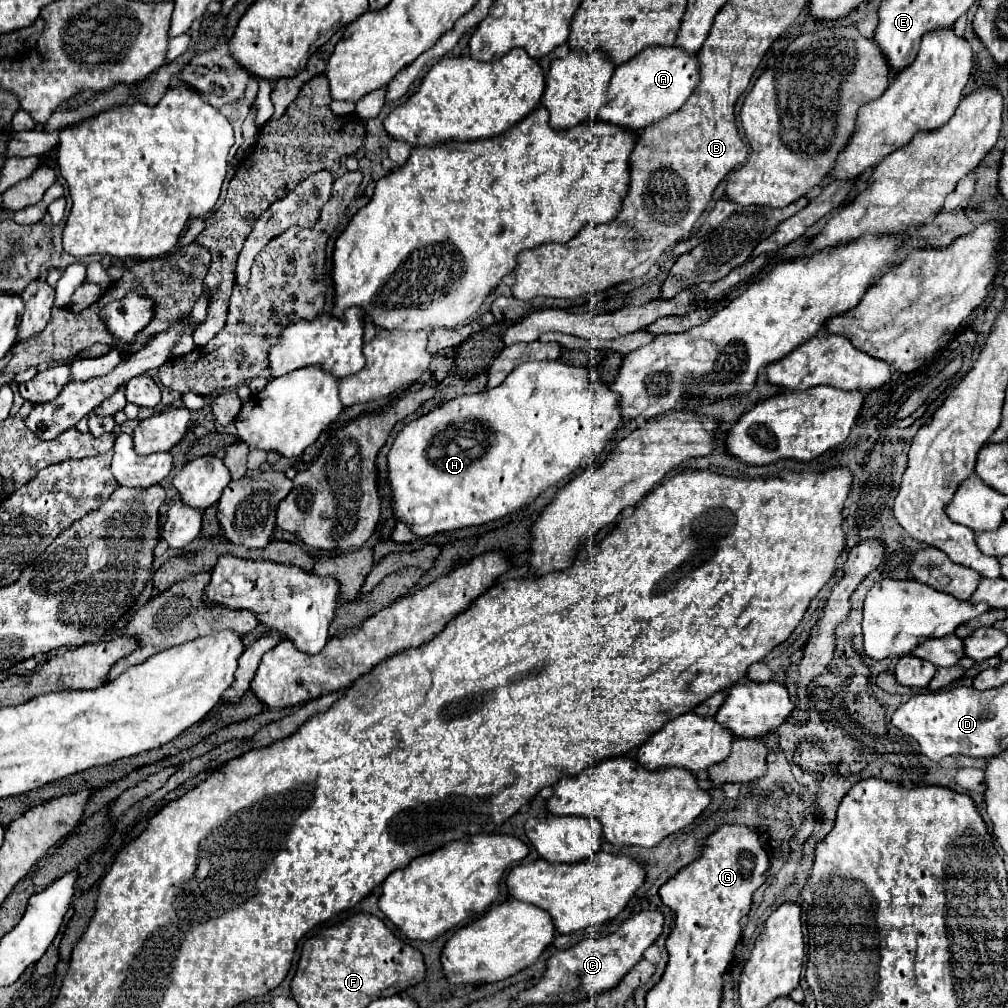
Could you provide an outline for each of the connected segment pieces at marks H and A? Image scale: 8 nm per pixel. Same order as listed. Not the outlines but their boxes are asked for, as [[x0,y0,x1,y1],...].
[[388,361,622,539],[598,49,700,133]]

